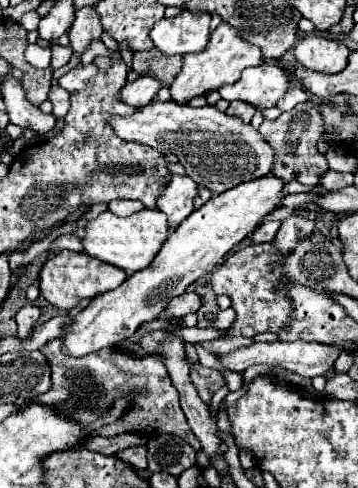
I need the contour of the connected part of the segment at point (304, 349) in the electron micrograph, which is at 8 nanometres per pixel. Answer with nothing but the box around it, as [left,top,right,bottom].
[219,340,341,378]

